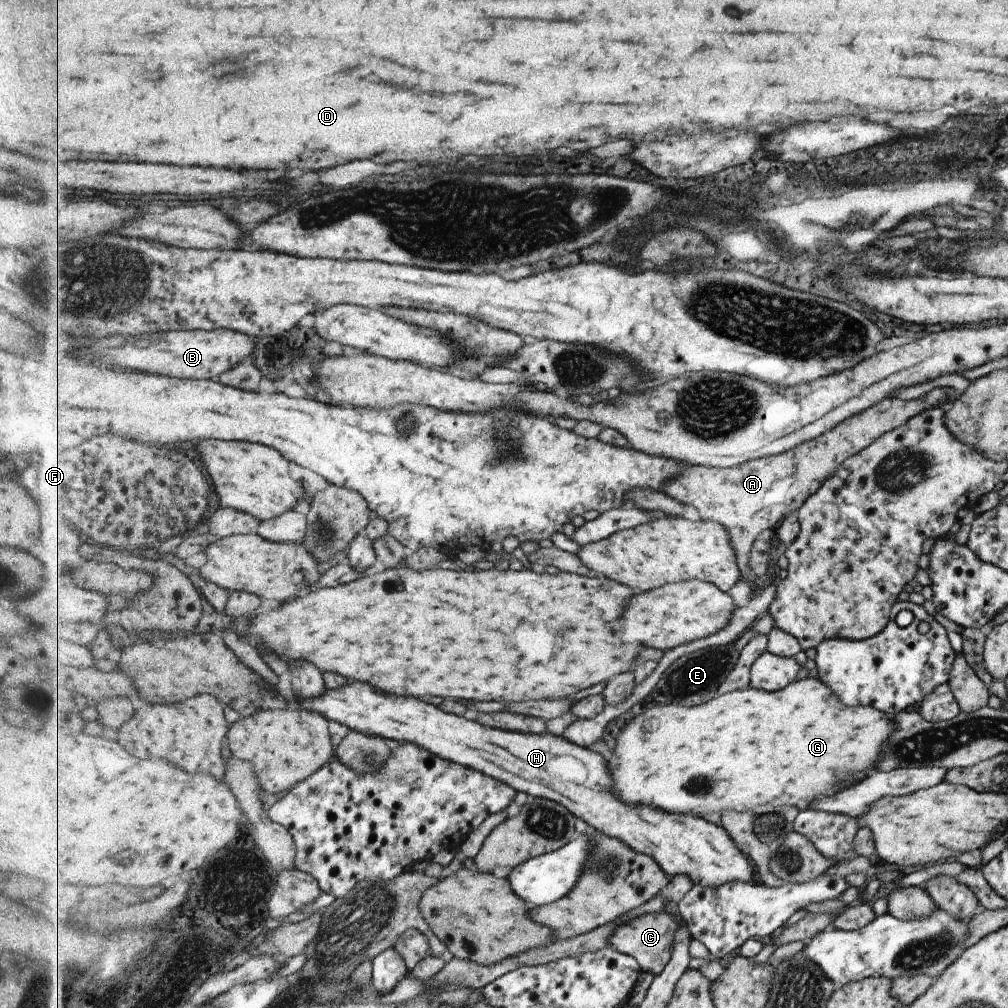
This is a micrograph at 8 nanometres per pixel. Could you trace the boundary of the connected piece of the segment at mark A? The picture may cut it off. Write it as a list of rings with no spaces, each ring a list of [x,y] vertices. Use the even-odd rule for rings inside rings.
[[[944,387],[935,388],[927,393],[924,398],[915,400],[889,397],[880,400],[878,404],[850,416],[836,427],[830,428],[828,432],[790,452],[766,456],[736,467],[689,465],[686,470],[684,466],[682,474],[676,480],[672,482],[668,480],[665,491],[676,500],[695,506],[706,521],[721,522],[730,530],[732,544],[735,544],[736,554],[739,556],[743,580],[750,584],[752,582],[756,588],[762,580],[752,572],[752,551],[765,531],[777,529],[787,516],[799,511],[811,496],[816,494],[822,483],[838,470],[838,466],[844,460],[858,454],[886,432],[906,424],[912,416],[938,407],[939,404],[944,403],[947,406]],[[751,575],[755,579],[751,578]]]

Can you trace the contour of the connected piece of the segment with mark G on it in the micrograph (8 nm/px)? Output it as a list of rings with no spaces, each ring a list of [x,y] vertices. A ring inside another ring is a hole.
[[[812,677],[778,692],[751,686],[694,708],[656,706],[638,716],[618,736],[614,750],[618,760],[610,762],[614,792],[626,804],[648,804],[672,814],[702,817],[728,810],[748,812],[769,804],[806,806],[824,796],[834,796],[874,773],[882,744],[896,730],[892,720],[874,706],[847,706],[828,684]]]

